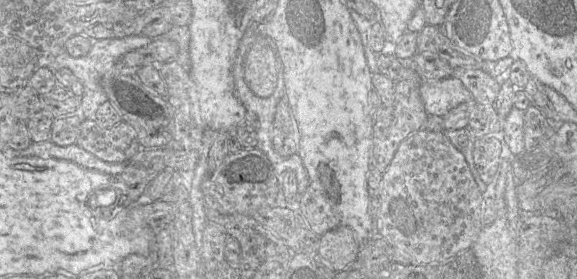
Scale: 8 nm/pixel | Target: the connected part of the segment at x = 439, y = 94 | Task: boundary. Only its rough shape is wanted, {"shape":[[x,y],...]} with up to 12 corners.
{"shape":[[452,77],[422,80],[426,113],[442,118],[473,99]]}

